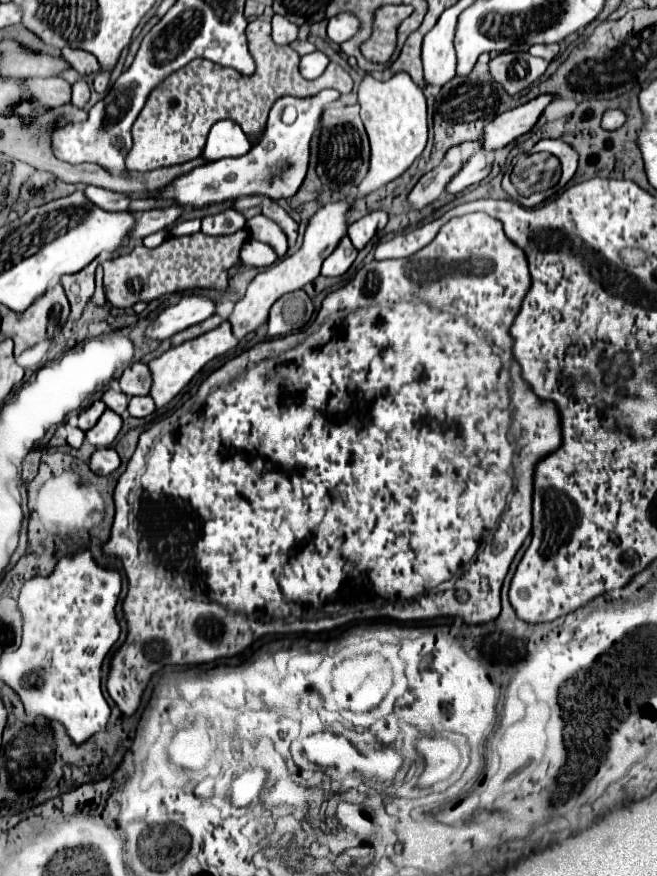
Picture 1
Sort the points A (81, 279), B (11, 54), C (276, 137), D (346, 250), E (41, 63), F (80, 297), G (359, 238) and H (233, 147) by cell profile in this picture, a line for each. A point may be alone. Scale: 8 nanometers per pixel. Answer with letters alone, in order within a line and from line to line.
A F
B E
C
D
G
H

